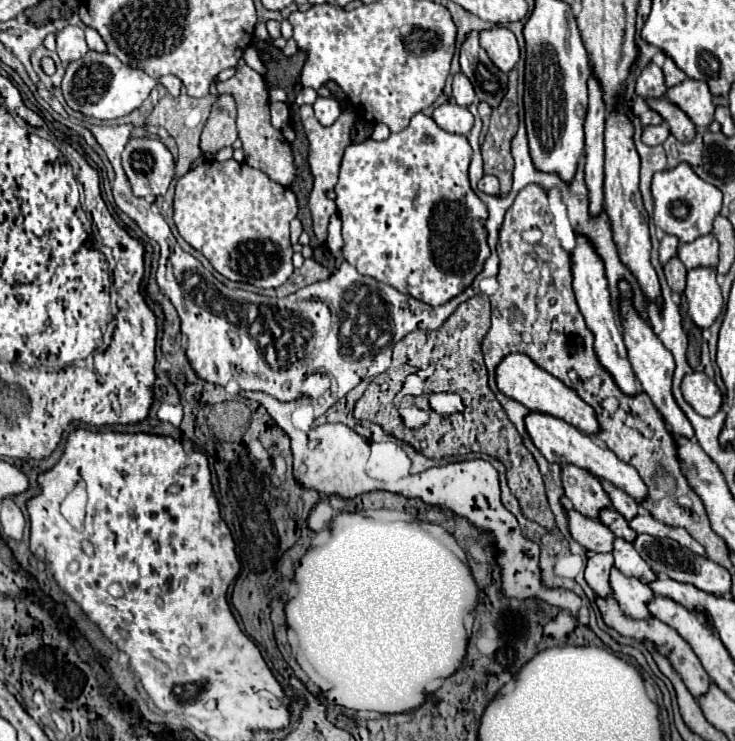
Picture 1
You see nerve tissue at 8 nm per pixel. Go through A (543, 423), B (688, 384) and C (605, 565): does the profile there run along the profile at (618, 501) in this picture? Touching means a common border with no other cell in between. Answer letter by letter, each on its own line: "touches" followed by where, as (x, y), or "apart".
A: touches (621, 490)
B: apart
C: apart

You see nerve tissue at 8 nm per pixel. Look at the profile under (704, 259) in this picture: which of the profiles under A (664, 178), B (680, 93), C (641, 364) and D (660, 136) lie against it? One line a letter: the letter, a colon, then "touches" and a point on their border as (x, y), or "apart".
A: touches (696, 238)
B: apart
C: apart
D: apart

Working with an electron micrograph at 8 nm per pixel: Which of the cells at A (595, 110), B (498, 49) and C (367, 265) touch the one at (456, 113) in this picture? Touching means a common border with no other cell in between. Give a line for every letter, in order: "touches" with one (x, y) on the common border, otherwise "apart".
A: apart
B: apart
C: touches (446, 130)

